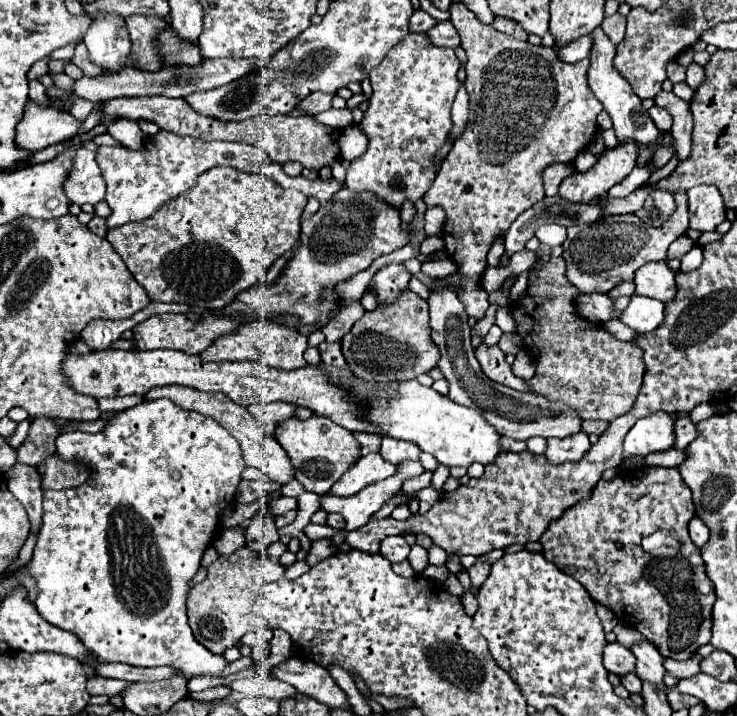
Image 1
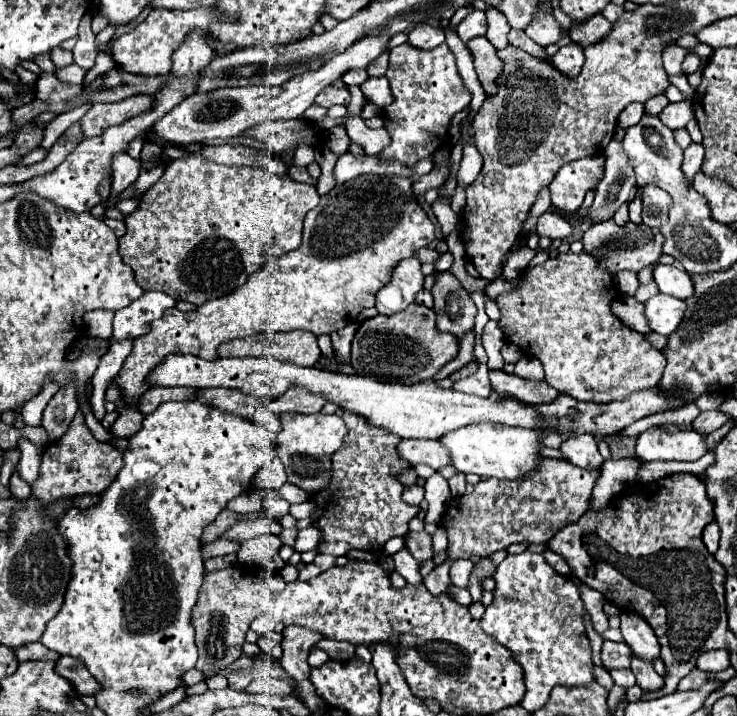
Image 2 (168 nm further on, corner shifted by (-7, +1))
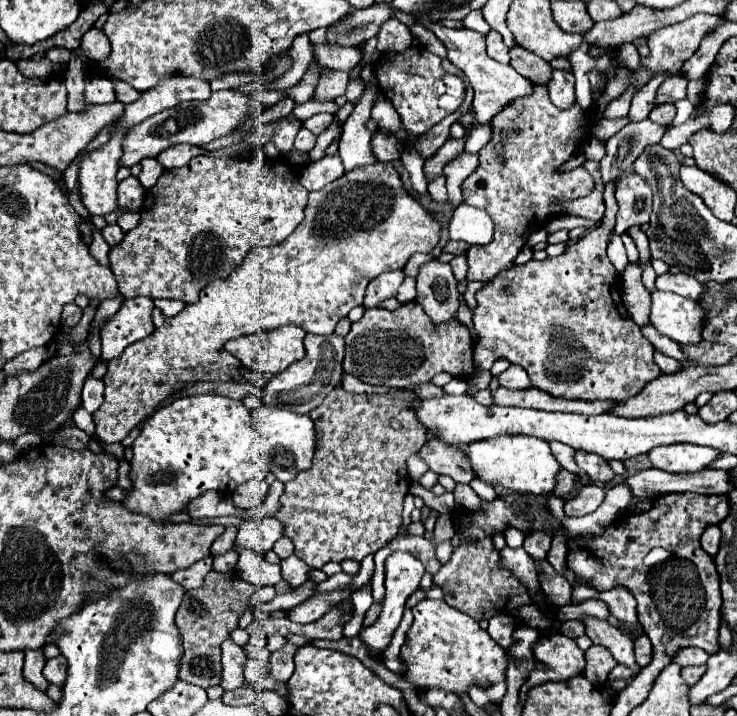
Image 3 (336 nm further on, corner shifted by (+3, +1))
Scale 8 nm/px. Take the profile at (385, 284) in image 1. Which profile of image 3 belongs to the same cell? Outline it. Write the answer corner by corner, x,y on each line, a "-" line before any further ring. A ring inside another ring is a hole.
394,270
394,272
386,272
380,274
378,278
374,278
368,288
366,288
366,298
364,298
364,306
366,308
376,308
380,306
384,300
388,298
396,298
400,284
404,282
404,270

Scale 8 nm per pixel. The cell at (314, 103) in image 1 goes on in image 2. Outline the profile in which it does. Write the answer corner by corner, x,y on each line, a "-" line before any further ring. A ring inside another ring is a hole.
328,86
328,88
324,88
324,90
316,96
316,102
314,102
314,104
324,106
324,108
330,108
330,106
334,106
334,104
344,104
344,106
348,106
348,102
350,102
350,90
348,90
346,86
342,86
342,88

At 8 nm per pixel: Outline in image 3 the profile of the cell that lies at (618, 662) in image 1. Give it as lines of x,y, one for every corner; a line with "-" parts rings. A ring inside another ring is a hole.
590,646
586,650
586,670
584,676
590,678
590,682
594,682
596,686
606,684
606,678
610,674
610,670
616,666
614,658
608,654
608,650
604,646

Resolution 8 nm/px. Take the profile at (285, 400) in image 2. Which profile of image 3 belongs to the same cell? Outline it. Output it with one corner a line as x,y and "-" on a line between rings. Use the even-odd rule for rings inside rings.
306,334
304,338
306,356
304,360
292,364
280,374
274,374
268,382
268,386
262,390
260,402
264,406
280,406
286,410
294,410
298,414
308,414
316,406
322,404
322,400
340,386
342,380
342,358
344,358
344,338
338,338
336,334
330,336
314,336

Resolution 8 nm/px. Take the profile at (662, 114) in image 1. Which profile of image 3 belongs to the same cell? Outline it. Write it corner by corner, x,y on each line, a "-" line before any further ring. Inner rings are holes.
658,104
652,112
650,112
650,120
660,124
660,126
670,126
672,120
676,116
676,108
672,104

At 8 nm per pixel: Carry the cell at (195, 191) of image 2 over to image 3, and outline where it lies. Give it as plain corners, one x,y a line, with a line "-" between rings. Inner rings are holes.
202,154
182,168
164,170
158,182
146,192
138,226
110,248
108,260
118,290
124,298
148,296
174,298
186,304
198,302
200,290
214,280
226,280
244,262
252,246
276,246
284,242
304,220
306,202
308,190
300,184
298,174
288,164
268,158
240,162

